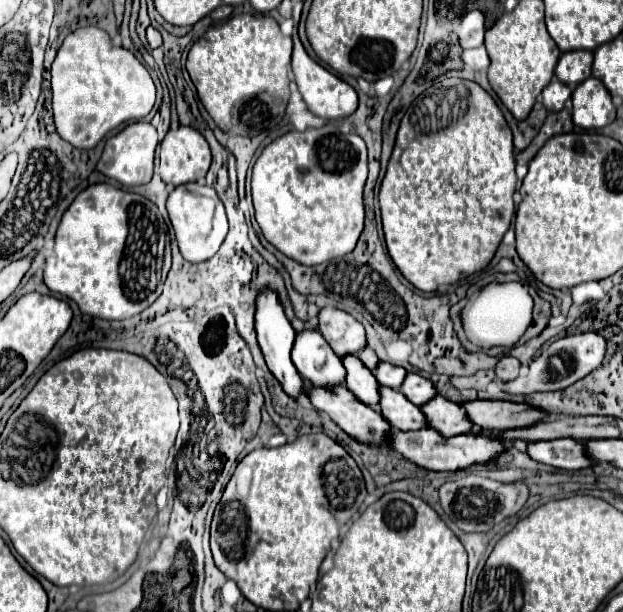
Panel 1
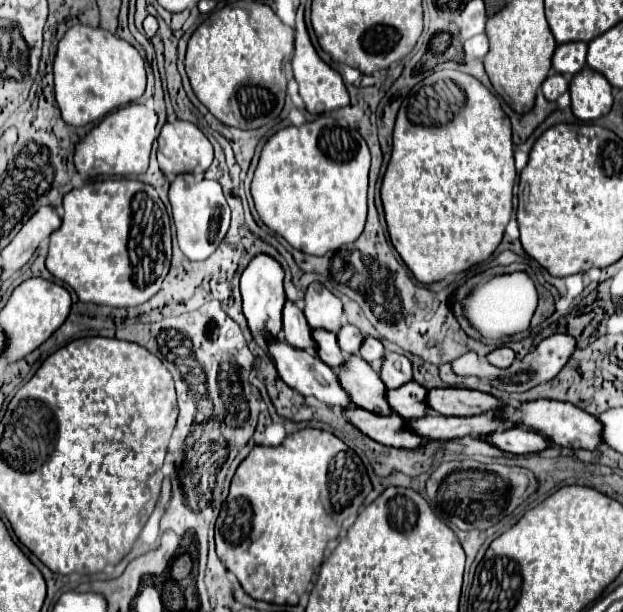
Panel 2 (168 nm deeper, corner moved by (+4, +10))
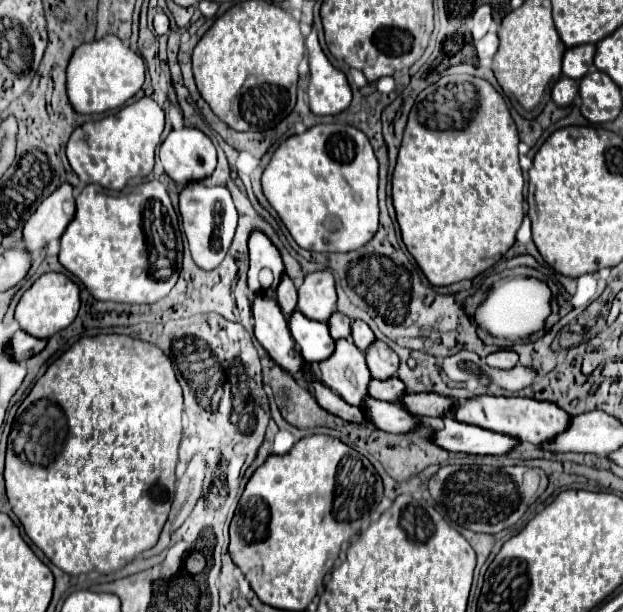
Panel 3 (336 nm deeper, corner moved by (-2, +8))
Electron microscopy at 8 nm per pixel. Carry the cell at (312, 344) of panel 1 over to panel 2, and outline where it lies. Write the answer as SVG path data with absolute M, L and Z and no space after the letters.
M285 300L283 306L283 338L285 342L289 342L291 346L297 346L299 350L315 350L313 338L309 334L309 324L305 322L305 316L301 314L301 310L297 308L295 302Z

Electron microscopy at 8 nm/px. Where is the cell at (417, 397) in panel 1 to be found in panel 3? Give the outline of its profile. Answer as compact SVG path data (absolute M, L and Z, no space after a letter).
M377 340L367 352L367 366L371 370L371 376L377 380L387 380L391 376L397 376L399 370L399 356L381 340Z

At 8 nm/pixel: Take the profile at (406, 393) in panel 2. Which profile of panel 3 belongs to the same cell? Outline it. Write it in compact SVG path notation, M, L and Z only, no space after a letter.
M399 378L371 380L371 384L369 384L369 396L375 400L399 404L399 396L403 396L403 392L405 392L405 384Z

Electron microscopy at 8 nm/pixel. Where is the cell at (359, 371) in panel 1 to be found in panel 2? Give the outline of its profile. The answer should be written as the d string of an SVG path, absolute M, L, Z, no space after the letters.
M311 330L311 338L315 340L317 344L317 358L323 360L327 366L331 368L337 368L341 366L341 362L345 362L343 354L341 354L341 348L337 346L337 336L327 332L327 330Z

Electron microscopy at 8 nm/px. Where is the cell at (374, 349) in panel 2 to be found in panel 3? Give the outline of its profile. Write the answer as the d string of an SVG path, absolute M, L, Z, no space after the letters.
M355 320L353 326L351 326L351 336L353 336L353 342L355 346L359 346L361 352L365 352L369 348L369 344L373 344L377 338L375 334L371 332L371 328L363 322L363 320Z

